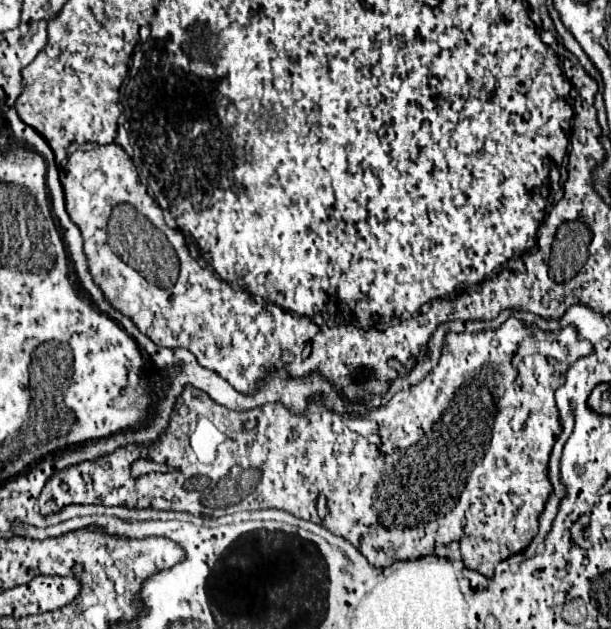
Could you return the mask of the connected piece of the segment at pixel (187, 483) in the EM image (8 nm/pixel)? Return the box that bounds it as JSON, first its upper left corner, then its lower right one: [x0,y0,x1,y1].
[39,317,593,577]

